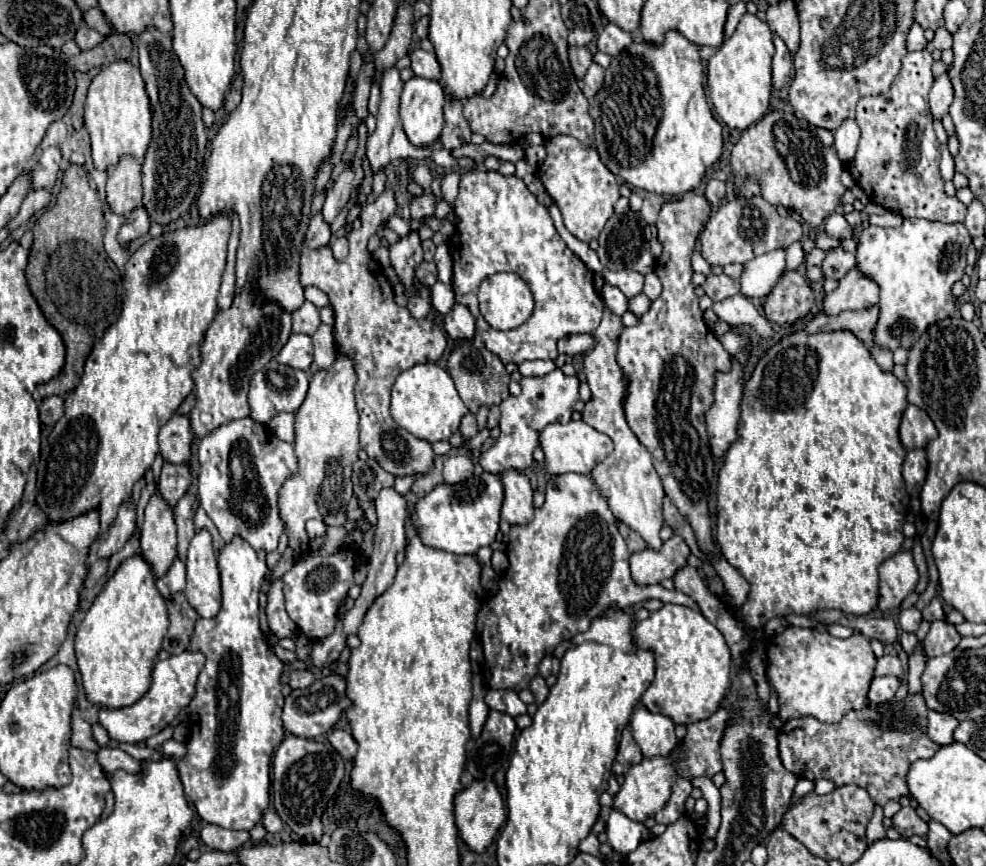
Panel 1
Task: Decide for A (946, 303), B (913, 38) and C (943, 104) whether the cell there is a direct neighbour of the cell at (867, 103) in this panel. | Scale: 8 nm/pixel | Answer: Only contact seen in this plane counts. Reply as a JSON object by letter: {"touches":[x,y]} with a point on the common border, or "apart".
{"A":{"touches":[933,220]},"B":{"touches":[916,50]},"C":{"touches":[927,100]}}

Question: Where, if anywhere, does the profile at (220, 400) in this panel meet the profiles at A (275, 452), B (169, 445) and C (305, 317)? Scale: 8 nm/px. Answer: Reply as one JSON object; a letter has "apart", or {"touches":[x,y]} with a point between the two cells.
{"A":{"touches":[222,424]},"B":{"touches":[191,428]},"C":{"touches":[291,323]}}

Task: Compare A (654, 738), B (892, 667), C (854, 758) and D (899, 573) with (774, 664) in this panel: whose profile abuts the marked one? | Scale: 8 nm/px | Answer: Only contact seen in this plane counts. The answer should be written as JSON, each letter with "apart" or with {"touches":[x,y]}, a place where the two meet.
{"A":"apart","B":{"touches":[875,666]},"C":{"touches":[826,722]},"D":"apart"}

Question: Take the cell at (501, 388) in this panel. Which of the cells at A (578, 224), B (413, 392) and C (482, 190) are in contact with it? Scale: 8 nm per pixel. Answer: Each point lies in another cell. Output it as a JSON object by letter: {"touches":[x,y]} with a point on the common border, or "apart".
{"A":"apart","B":{"touches":[456,388]},"C":{"touches":[488,350]}}

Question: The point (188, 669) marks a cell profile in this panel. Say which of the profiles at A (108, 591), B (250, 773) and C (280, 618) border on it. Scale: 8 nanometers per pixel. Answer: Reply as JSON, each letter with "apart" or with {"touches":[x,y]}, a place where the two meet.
{"A":{"touches":[135,700]},"B":{"touches":[198,673]},"C":"apart"}

